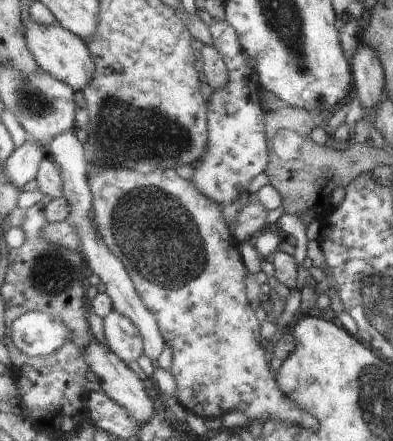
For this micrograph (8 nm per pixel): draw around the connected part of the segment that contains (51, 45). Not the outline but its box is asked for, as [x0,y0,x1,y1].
[24,21,96,92]

